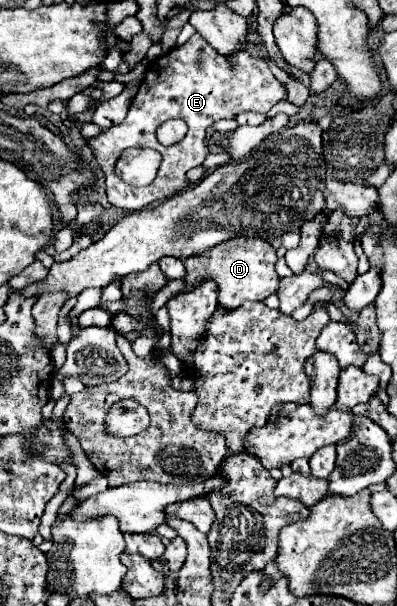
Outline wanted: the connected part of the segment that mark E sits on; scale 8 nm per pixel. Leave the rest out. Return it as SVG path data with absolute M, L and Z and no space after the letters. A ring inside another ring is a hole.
M198 32L190 36L190 40L170 50L168 54L162 54L154 62L150 62L146 70L146 78L140 84L140 90L136 98L130 104L128 116L118 126L112 126L104 132L100 132L96 138L88 140L88 148L96 156L96 162L100 164L102 172L106 174L106 194L108 202L116 208L122 208L126 212L142 210L144 206L170 198L176 192L188 188L186 172L190 168L202 166L204 158L208 156L206 146L206 128L210 128L218 120L232 120L240 112L250 110L258 114L266 114L278 100L286 96L282 84L272 76L268 64L264 60L252 58L248 52L238 52L232 56L236 62L234 66L228 64L228 58L220 56ZM182 118L188 124L188 134L184 140L180 140L174 146L164 148L156 140L156 128L164 124L166 120ZM126 148L154 148L162 154L162 164L158 170L158 176L150 186L144 188L130 188L124 180L120 180L114 174L116 158Z

